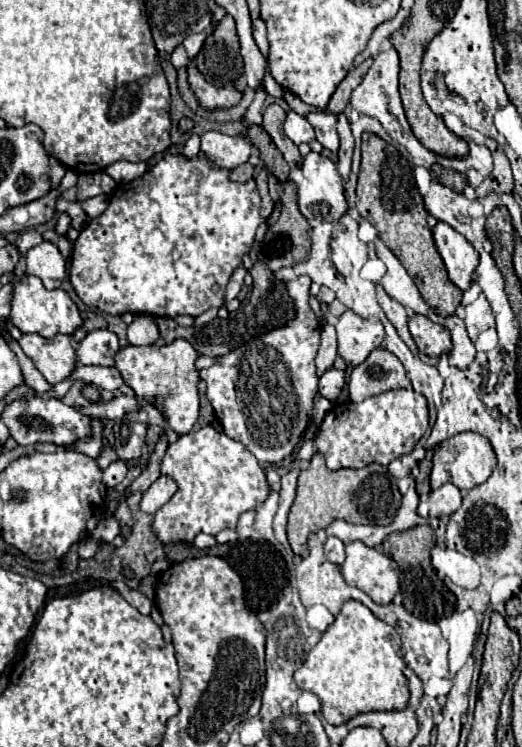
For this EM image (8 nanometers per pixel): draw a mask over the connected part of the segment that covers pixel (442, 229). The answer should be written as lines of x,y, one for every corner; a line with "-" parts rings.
438,222
434,226
432,234
434,234
436,248
446,264
448,278
460,290
466,292
474,282
474,270
480,262
478,250
462,234
458,234
452,226
448,226
444,222

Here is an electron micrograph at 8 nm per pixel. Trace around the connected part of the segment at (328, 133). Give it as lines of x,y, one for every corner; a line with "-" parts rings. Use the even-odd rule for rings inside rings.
322,110
322,112
310,112
310,114
306,114
306,120
314,126
316,140
324,148
328,148
332,152
338,152
338,142
340,140
338,140
338,132
336,132
336,116
332,112

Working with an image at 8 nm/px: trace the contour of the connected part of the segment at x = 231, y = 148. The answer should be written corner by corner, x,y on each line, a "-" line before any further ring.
206,132
202,136
202,154
224,170
234,170
240,164
248,162
252,146
246,140
246,134
226,136
220,132

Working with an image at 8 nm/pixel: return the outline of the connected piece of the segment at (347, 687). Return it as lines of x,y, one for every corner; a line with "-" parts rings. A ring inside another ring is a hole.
348,600
342,606
336,620
322,634
318,644
308,652
304,664
294,672
294,680
296,680
298,688
310,690
320,698
322,714
334,726
344,724
346,720
350,720
352,716
356,716
360,712
402,710
402,708
406,708
410,694
408,694
408,682
402,674
406,664
404,664
400,650
402,650
402,642
400,642
398,632
392,626
388,626
386,622
376,618
370,612
370,608
366,608
362,602

